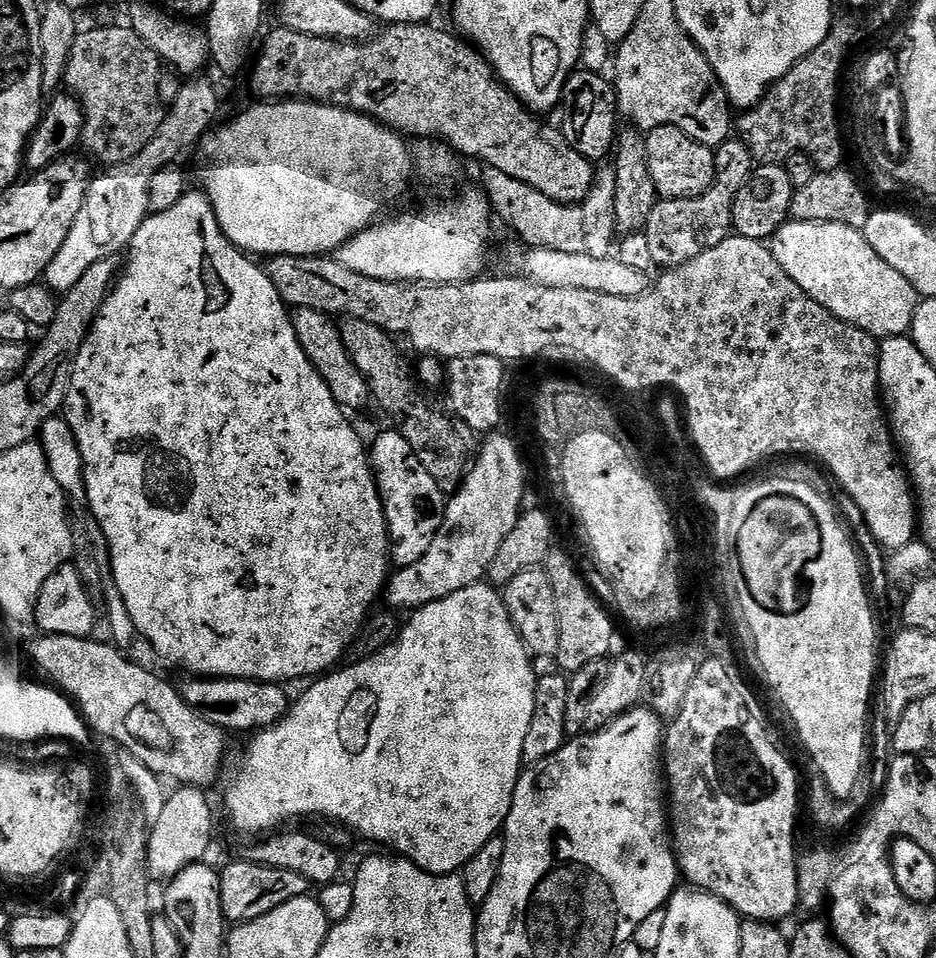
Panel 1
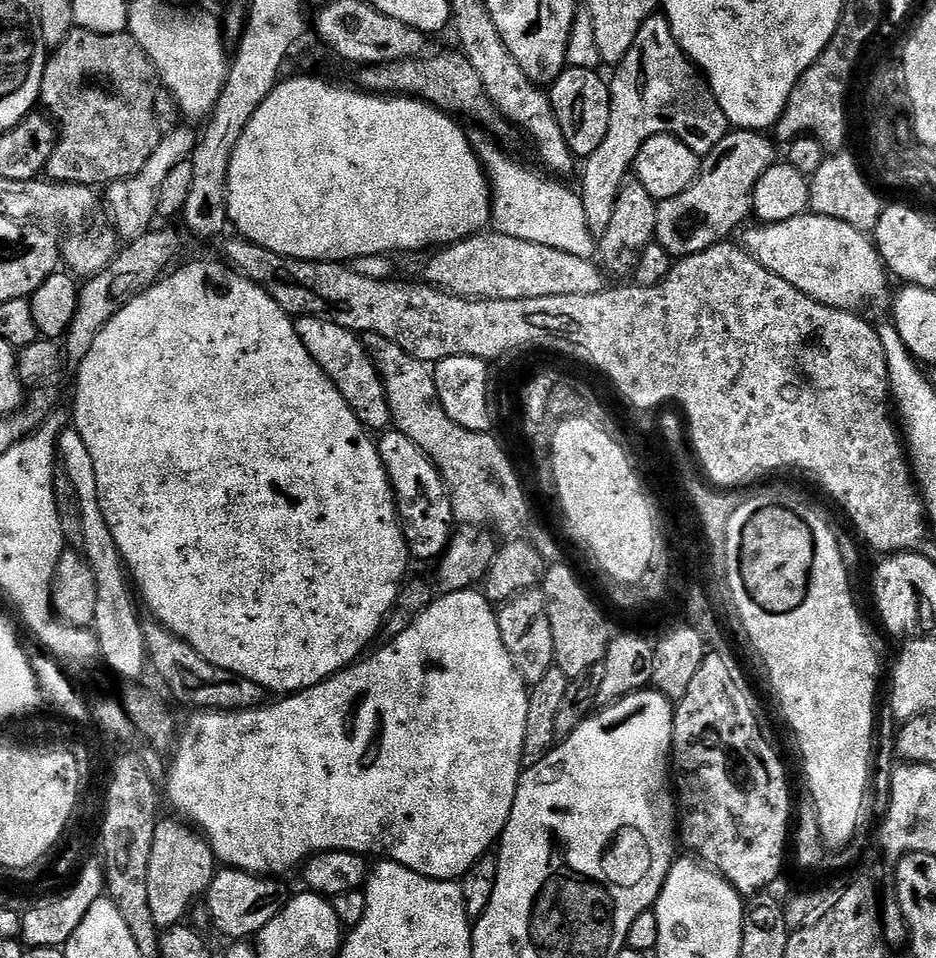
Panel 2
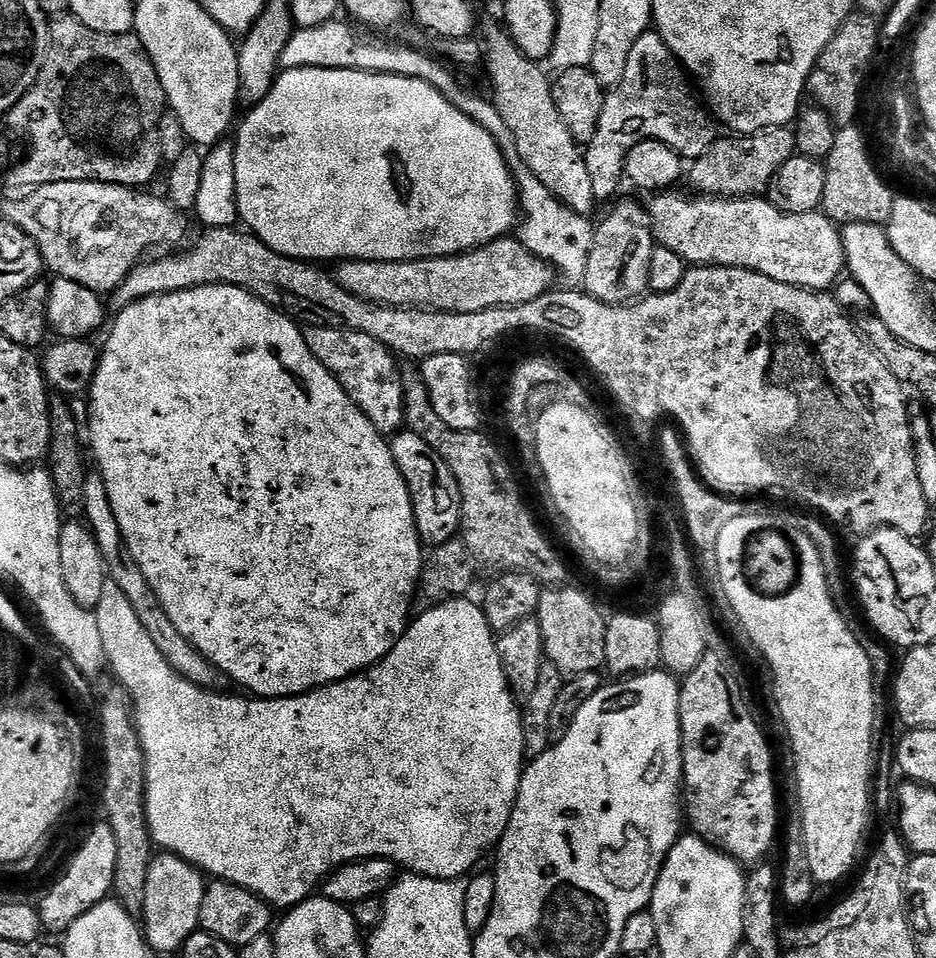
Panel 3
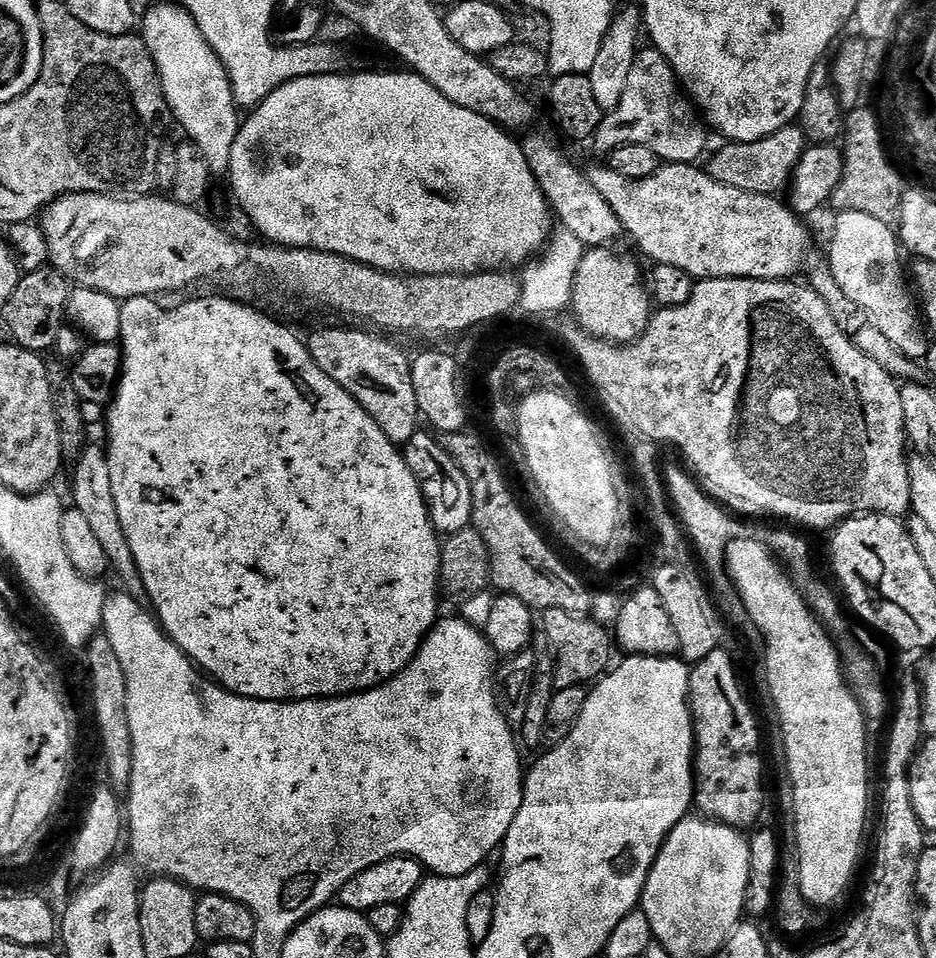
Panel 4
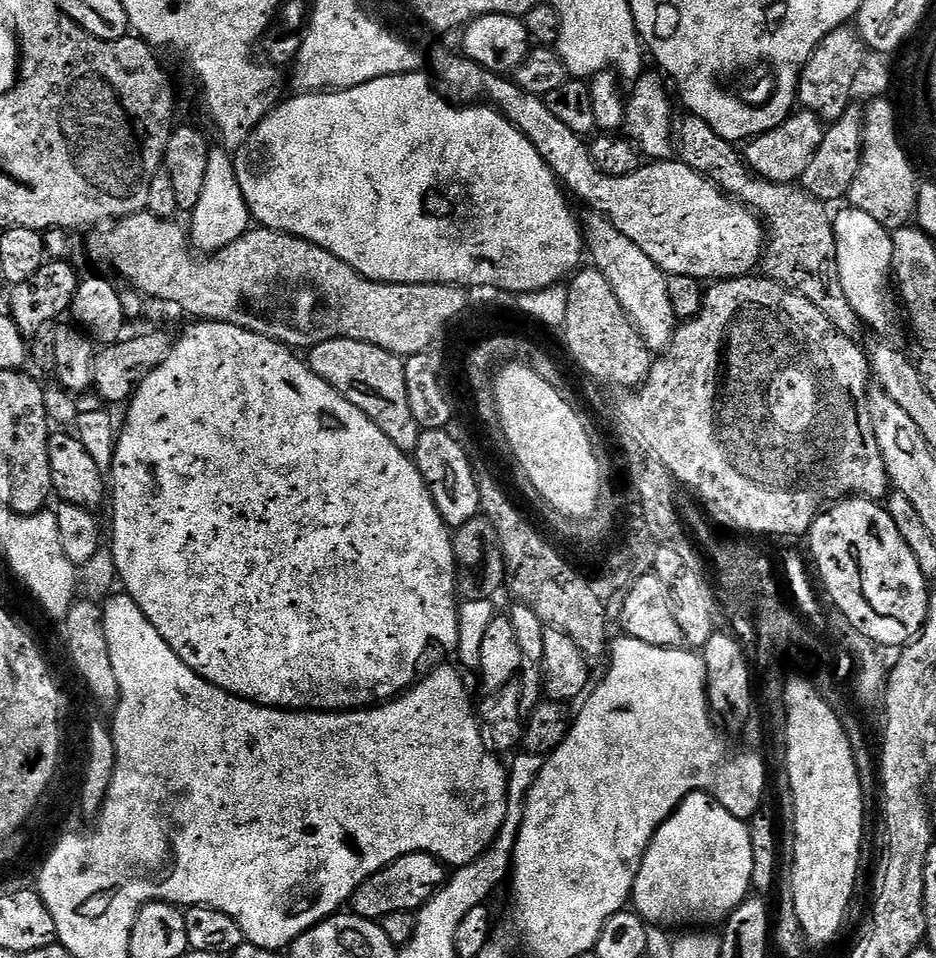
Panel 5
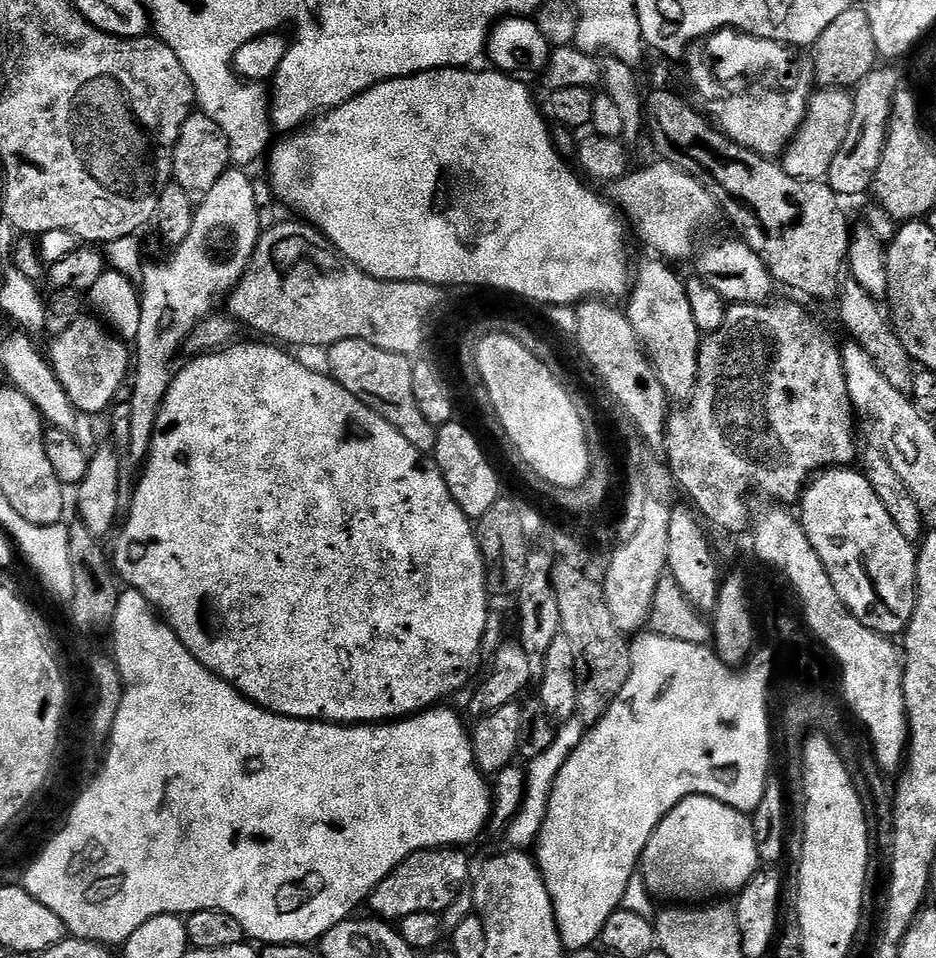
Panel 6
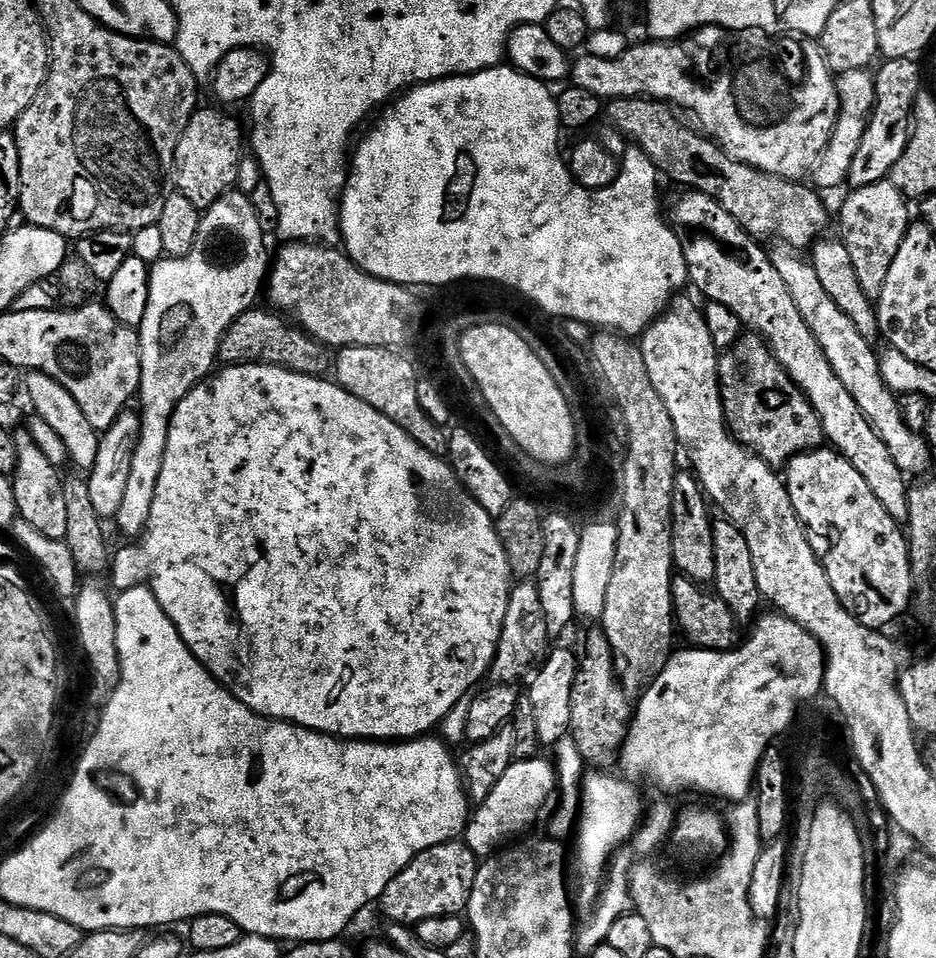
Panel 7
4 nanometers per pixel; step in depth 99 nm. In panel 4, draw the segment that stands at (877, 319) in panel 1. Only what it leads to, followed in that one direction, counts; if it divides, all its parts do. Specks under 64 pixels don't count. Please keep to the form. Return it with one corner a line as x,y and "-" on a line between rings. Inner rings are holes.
665,163
654,174
650,174
650,178
638,178
637,180
622,178
622,174
618,174
613,168
607,166
587,169
586,175
588,181
594,186
594,190
598,190
598,194
602,194
602,198
606,198
606,202
610,202
610,210
614,210
614,214
618,214
618,222
621,229
626,233
626,236
629,236
652,259
651,263
653,265
665,264
666,266
678,266
678,270
686,270
686,274
690,274
693,281
709,280
710,278
792,280
799,277
796,275
803,270
804,263
808,260
808,232
800,225
803,224
801,217
797,216
783,199
776,196
763,196
762,194
754,194
746,190
738,190
734,186
726,186
714,179
713,176
708,175
703,167
691,164

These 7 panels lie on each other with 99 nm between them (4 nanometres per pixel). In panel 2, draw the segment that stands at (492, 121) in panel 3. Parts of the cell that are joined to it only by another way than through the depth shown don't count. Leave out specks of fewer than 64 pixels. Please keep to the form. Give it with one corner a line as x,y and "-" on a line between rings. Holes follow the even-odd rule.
481,128
469,131
471,148
480,163
484,165
492,186
493,231
507,237
522,238
523,241
537,242
538,245
551,246
578,258
591,260
596,254
596,238
586,222
585,207
579,193
558,183
538,176
510,155
506,154
493,140
491,133

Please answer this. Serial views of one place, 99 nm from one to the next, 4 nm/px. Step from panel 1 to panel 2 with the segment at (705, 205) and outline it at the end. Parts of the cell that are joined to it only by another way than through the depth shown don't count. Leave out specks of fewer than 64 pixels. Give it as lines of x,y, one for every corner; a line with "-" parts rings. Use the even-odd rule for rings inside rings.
732,130
729,131
726,138
722,138
722,142
718,142
718,146
714,146
714,150
710,150
707,156
703,157
700,165
700,176
692,183
686,190
682,190
682,194
678,194
669,200
662,200
656,206
656,235
654,237
655,243
662,246
662,250
666,250
673,258
682,256
693,256
700,251
706,250
708,247
714,247
715,244
725,243
729,239
728,236
736,227
739,229
745,223
744,219
749,219
752,216
752,199
754,198
754,186
758,186
758,178
762,178
762,174
771,164
777,163
778,156
776,156
777,145
771,139
767,140
767,135
764,132
749,132
747,130

